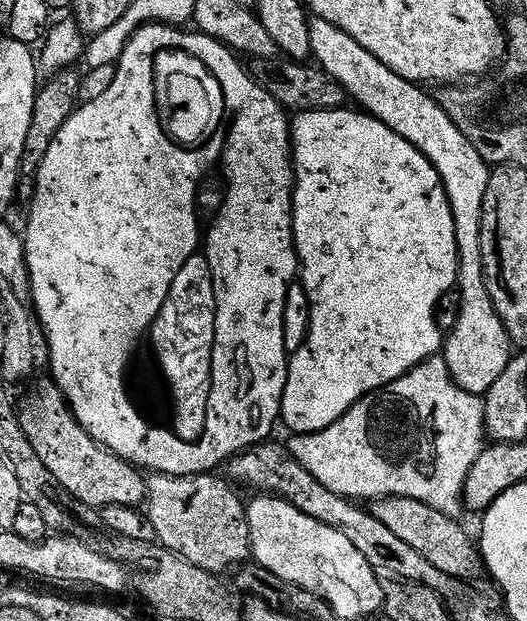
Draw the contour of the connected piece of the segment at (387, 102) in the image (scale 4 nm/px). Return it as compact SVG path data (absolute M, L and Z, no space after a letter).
M314 17L309 24L309 35L311 36L312 57L318 64L318 67L342 86L348 97L360 109L366 113L372 114L374 118L381 123L387 124L397 134L401 135L408 142L412 143L432 163L437 174L441 177L441 183L444 186L444 192L448 198L449 207L452 210L456 232L457 261L458 261L458 289L457 296L460 296L457 307L458 314L456 324L449 331L443 343L443 357L445 364L449 369L449 376L453 379L460 390L466 390L468 394L484 396L499 380L503 368L507 368L511 357L511 343L509 333L505 326L497 317L496 305L487 294L483 284L481 274L483 262L481 260L481 216L482 204L487 190L489 175L491 173L488 163L481 160L481 157L471 143L463 136L446 112L442 109L439 102L431 94L427 94L420 85L409 82L406 78L399 76L394 70L387 68L371 52L367 52L362 43L354 40L353 37L347 36L338 26L331 25L321 18Z

